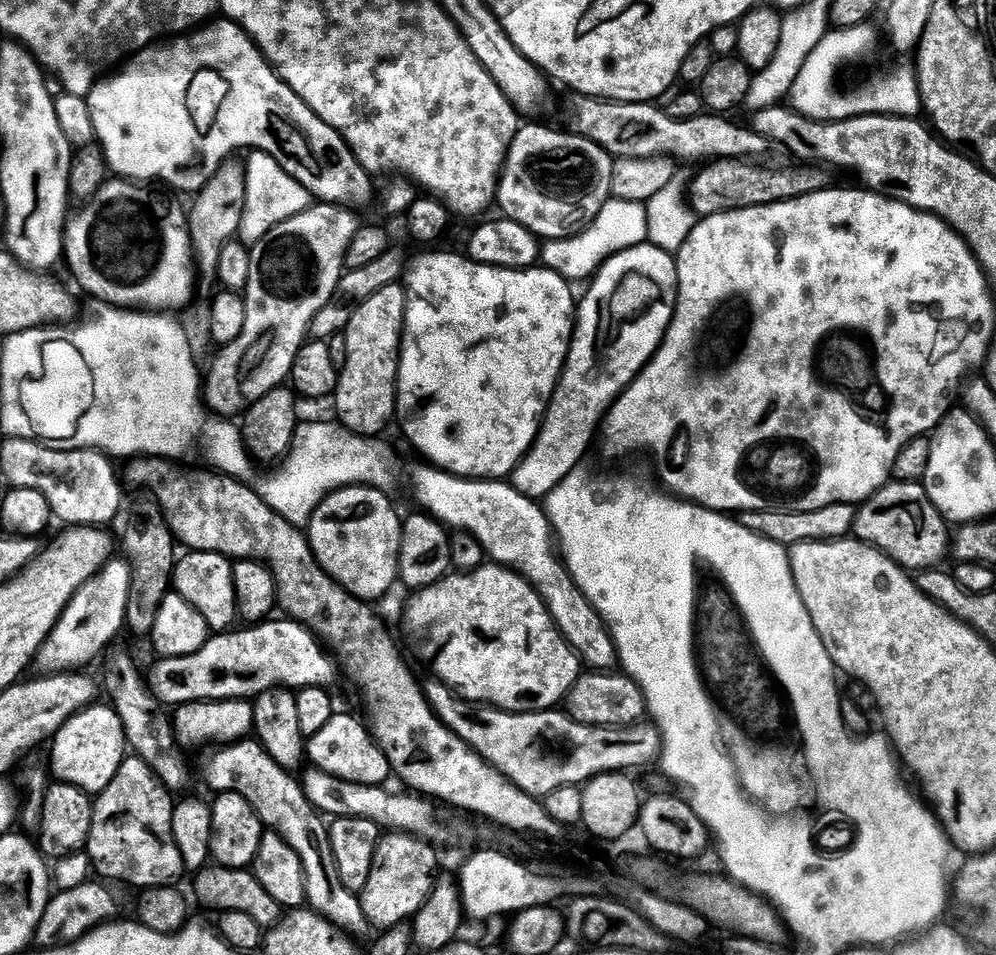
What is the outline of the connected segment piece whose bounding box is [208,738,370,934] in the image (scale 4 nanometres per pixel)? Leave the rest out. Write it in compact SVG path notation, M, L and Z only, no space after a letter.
M245 738L238 744L221 747L217 752L220 753L208 764L208 784L213 788L213 793L242 794L242 798L246 798L246 802L250 802L250 806L254 806L265 829L278 833L288 843L290 850L294 850L294 854L298 854L298 858L304 863L304 873L306 874L307 907L318 915L325 916L332 924L336 924L349 934L369 931L370 925L360 905L359 895L346 890L346 886L342 886L342 877L338 874L338 862L334 862L334 850L330 846L328 824L325 817L317 812L316 807L306 798L303 783L297 777L295 780L292 777L295 775L289 769L278 766L278 762L274 762L274 758L270 758L268 751L255 739Z

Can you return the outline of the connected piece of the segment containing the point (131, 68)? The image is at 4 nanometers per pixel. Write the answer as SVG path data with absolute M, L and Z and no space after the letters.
M227 18L217 19L199 30L181 34L171 42L157 42L151 48L144 48L112 75L97 80L86 99L90 106L90 118L94 118L96 140L100 149L106 154L109 169L117 177L133 182L161 180L162 183L169 184L170 187L177 188L180 192L195 194L203 190L206 182L210 182L210 178L214 176L218 166L222 166L224 161L233 154L239 153L236 152L239 148L244 148L243 150L255 150L270 154L270 158L274 158L274 162L278 162L278 166L282 166L282 170L286 170L286 174L290 174L295 180L302 182L302 186L306 186L308 193L317 201L337 204L338 207L349 210L361 210L360 208L366 207L372 200L373 177L358 162L358 158L354 158L348 143L333 128L326 126L326 122L322 122L322 118L318 118L318 114L314 114L314 110L310 110L310 106L306 106L306 102L302 102L302 98L298 98L298 94L294 94L294 90L290 90L290 86L286 86L286 82L280 80L276 71L265 60L264 55L257 50L256 43L238 25Z

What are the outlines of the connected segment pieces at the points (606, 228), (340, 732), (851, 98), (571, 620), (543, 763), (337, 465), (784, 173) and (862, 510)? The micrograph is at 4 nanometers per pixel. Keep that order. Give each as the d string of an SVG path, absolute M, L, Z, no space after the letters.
M610 198L602 206L598 218L594 218L591 226L583 228L577 236L547 241L540 249L540 264L561 276L563 280L588 282L610 257L646 243L648 243L647 207L638 202Z
M332 716L330 722L326 722L326 726L322 726L322 730L318 730L318 734L314 734L307 741L306 756L315 767L346 782L383 785L384 779L390 776L386 754L377 746L365 721L360 718L355 720L352 716Z
M871 23L859 24L853 28L837 28L814 46L814 54L806 58L798 82L794 82L790 93L790 104L795 111L809 116L812 120L849 120L855 116L907 116L921 115L920 87L916 73L911 67L896 68L885 76L876 76L869 84L861 86L857 92L839 92L836 89L836 75L843 64L864 56L876 44L876 32Z
M423 466L412 480L416 500L427 515L452 530L474 534L482 542L485 557L517 572L544 599L548 613L566 642L589 669L612 670L617 667L616 644L604 619L582 594L554 547L554 533L545 509L513 488L511 483L494 480L469 480L454 476L435 466Z
M439 682L427 685L426 695L436 717L451 732L458 734L507 780L537 798L549 796L562 786L583 786L603 772L655 765L662 751L660 731L651 722L628 724L625 728L595 728L580 724L560 710L501 712L491 706L477 706Z
M216 418L213 421L212 432L204 432L200 436L200 452L212 463L209 465L241 484L255 488L262 502L266 502L266 506L273 508L291 524L307 526L314 510L318 510L320 503L339 488L367 486L379 492L391 493L396 484L396 464L383 439L359 436L339 422L323 424L320 420L313 424L297 423L292 445L279 465L281 468L260 480L260 472L255 468L257 465L244 445L241 425L228 418Z
M751 159L718 160L705 163L700 174L691 181L690 203L699 217L719 212L753 208L763 204L777 204L783 200L802 198L806 194L824 192L830 187L829 169L819 164L788 162L785 168L767 168L764 164L751 164Z
M889 482L879 488L870 499L859 505L856 514L855 539L862 540L879 552L886 553L892 561L905 570L927 570L943 565L944 555L950 552L950 524L940 515L940 511L930 502L923 483L905 484Z

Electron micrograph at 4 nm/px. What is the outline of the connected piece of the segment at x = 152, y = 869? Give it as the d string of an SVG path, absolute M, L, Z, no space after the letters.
M129 755L118 766L118 774L110 778L110 786L99 792L92 806L86 853L96 876L105 876L100 877L105 881L121 880L143 890L175 885L176 879L185 875L182 854L178 854L178 842L174 842L172 796L139 756Z

